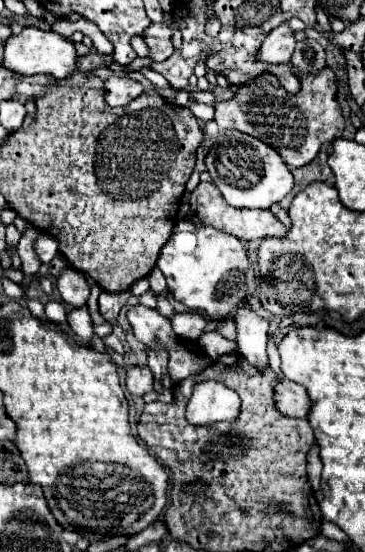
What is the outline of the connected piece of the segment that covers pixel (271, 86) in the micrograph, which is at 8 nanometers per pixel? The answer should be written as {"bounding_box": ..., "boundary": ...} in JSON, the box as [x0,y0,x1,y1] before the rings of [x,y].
{"bounding_box":[215,67,345,167],"boundary":[[[331,67],[323,69],[319,77],[301,77],[301,95],[289,95],[277,77],[263,73],[253,81],[237,87],[231,99],[215,103],[215,121],[221,131],[237,129],[241,133],[253,135],[267,145],[271,145],[287,165],[303,167],[315,159],[323,143],[329,143],[343,135],[345,117],[337,99],[337,79]]]}

